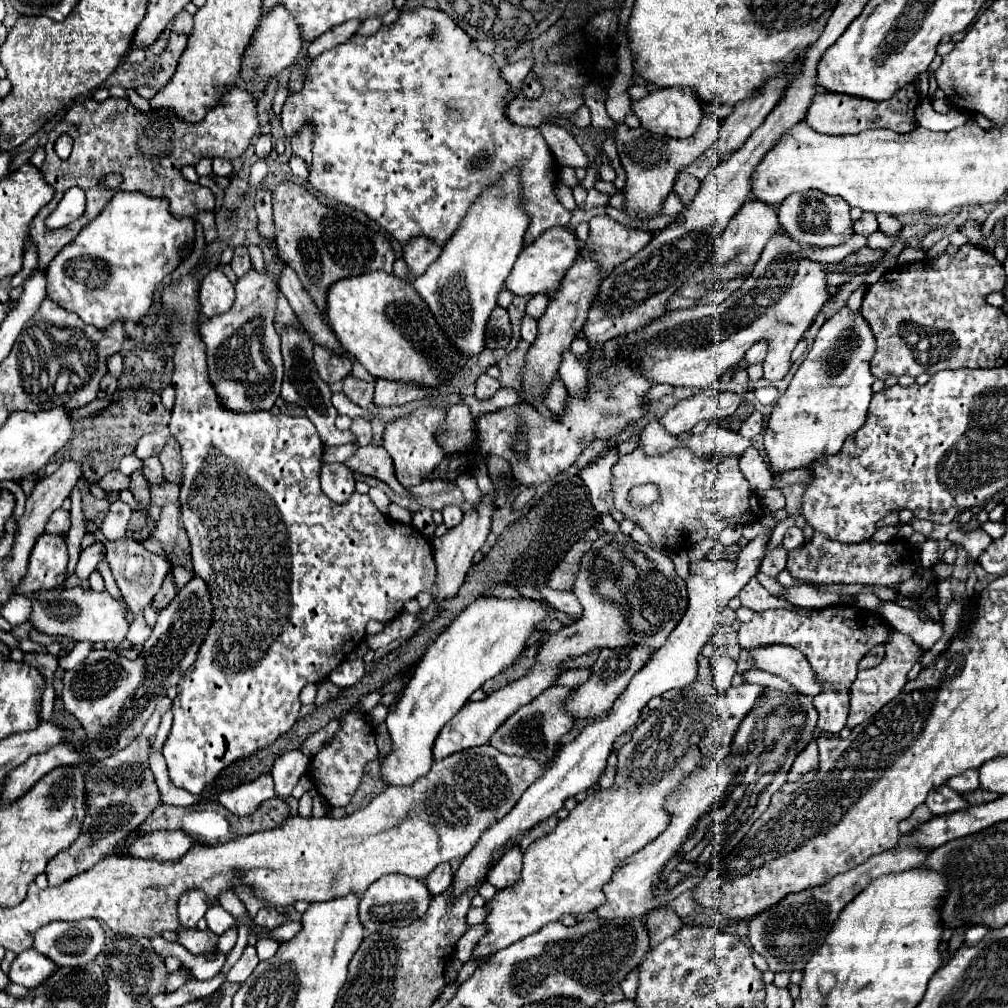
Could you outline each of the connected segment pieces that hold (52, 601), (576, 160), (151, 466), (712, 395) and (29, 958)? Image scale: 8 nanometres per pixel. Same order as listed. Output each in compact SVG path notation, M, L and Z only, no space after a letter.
M63 588L61 592L57 592L57 590L37 590L37 592L31 594L31 598L33 598L33 606L31 606L29 622L41 634L67 636L67 638L73 638L75 642L93 642L93 644L99 644L99 642L119 644L119 642L125 640L129 624L125 622L125 614L121 612L121 604L117 600L113 600L109 596L109 592L95 592L91 588Z
M541 124L539 132L561 166L581 166L581 168L589 166L585 152L579 148L575 138L565 128L555 124Z
M157 456L147 458L145 466L143 466L143 476L151 486L163 486L165 478L163 478L163 470L161 470L161 462Z
M701 390L691 398L685 398L677 402L673 408L665 412L661 418L661 424L665 430L673 436L681 432L689 432L697 422L701 420L721 420L733 414L735 406L721 408L721 398L723 392L713 392L713 390Z
M29 948L15 956L7 976L15 984L21 984L25 988L35 988L37 984L45 982L53 972L55 964L51 964L51 960L45 960L45 956L39 956L39 952Z

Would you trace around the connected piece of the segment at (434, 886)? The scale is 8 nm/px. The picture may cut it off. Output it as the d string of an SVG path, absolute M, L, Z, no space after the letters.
M443 862L443 864L439 864L439 866L427 876L425 884L427 884L429 892L435 896L435 894L443 894L443 892L449 888L451 880L453 880L451 864L449 864L449 862Z

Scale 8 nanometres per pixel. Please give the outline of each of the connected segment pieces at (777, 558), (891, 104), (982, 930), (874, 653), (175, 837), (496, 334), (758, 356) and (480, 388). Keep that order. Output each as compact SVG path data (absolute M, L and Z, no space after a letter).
M779 544L777 548L773 548L761 564L761 572L767 576L777 576L781 570L785 570L785 562L787 562L787 552L785 548Z
M913 84L907 88L901 88L891 100L885 102L871 102L855 96L843 96L843 94L829 94L829 92L817 92L815 100L811 102L811 108L807 110L805 122L821 132L821 134L859 134L867 128L891 128L895 132L907 134L915 130L915 108L919 104L919 96Z
M984 925L971 926L965 932L965 943L968 945L978 944L987 934L988 929Z
M879 644L879 646L871 648L871 652L867 652L867 656L863 656L863 660L861 660L859 668L861 668L861 670L865 670L865 668L873 668L873 666L877 666L877 664L883 660L883 650L885 650L885 646L883 646L883 644Z
M159 830L147 836L127 838L129 856L151 860L179 860L183 852L189 852L195 840L183 830Z
M495 308L485 326L487 348L505 348L511 340L511 322L505 308Z
M759 340L759 342L755 342L755 344L747 350L745 359L749 360L749 364L751 364L751 362L761 362L761 360L765 359L765 352L767 352L767 340Z
M481 374L479 380L475 382L475 386L477 386L475 396L477 396L479 400L487 400L487 398L491 398L491 396L499 390L499 382L497 382L495 378L487 376L487 374Z

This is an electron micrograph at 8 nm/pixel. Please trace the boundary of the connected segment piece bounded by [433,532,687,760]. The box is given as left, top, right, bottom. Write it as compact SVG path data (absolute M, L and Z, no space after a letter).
M621 532L603 534L593 542L581 562L575 596L583 606L583 618L577 624L563 626L559 632L539 640L539 654L527 676L499 688L479 702L469 700L439 732L433 746L435 760L487 744L499 724L503 724L517 708L529 704L557 682L565 670L565 660L577 658L595 648L617 648L625 644L651 644L651 648L661 648L687 610L687 588L677 576L671 558L663 550L641 546Z

